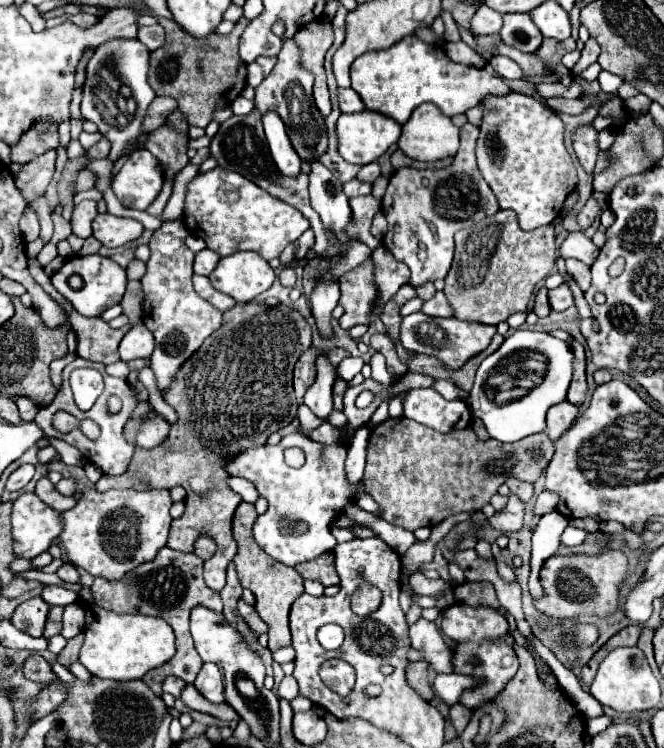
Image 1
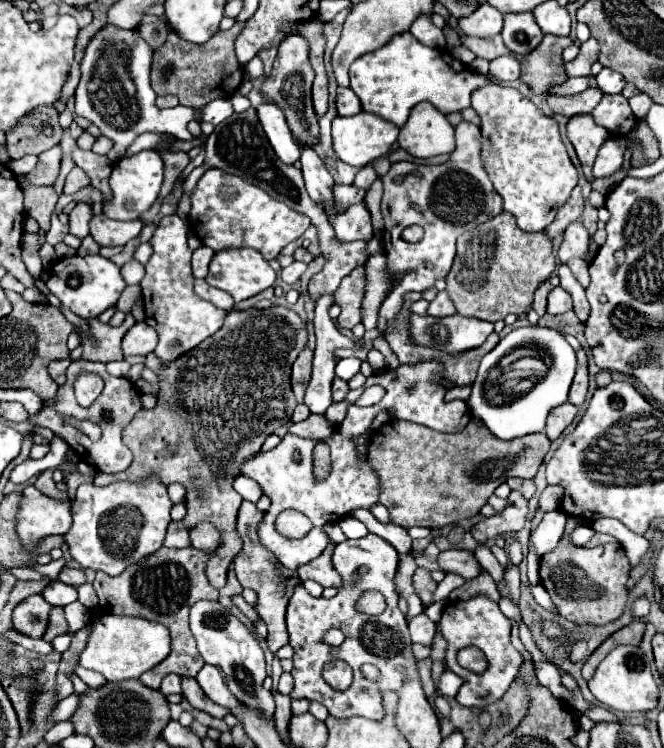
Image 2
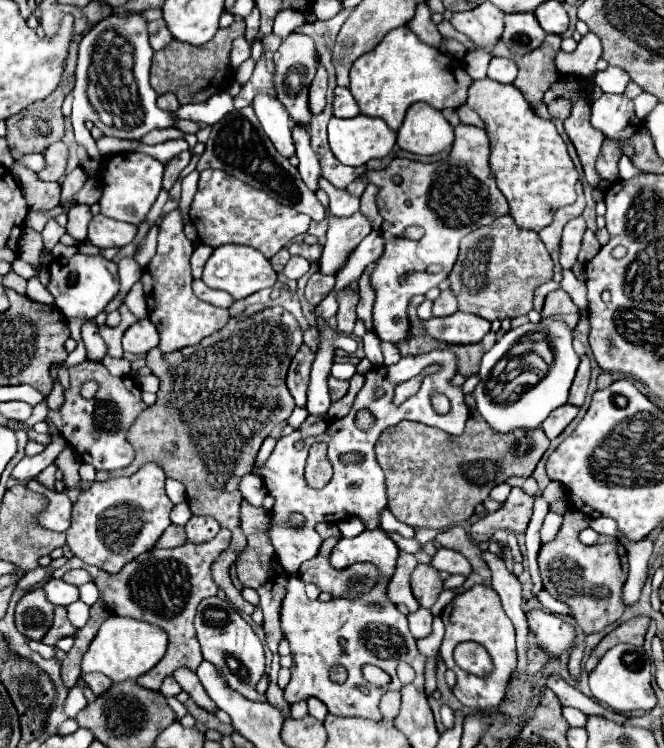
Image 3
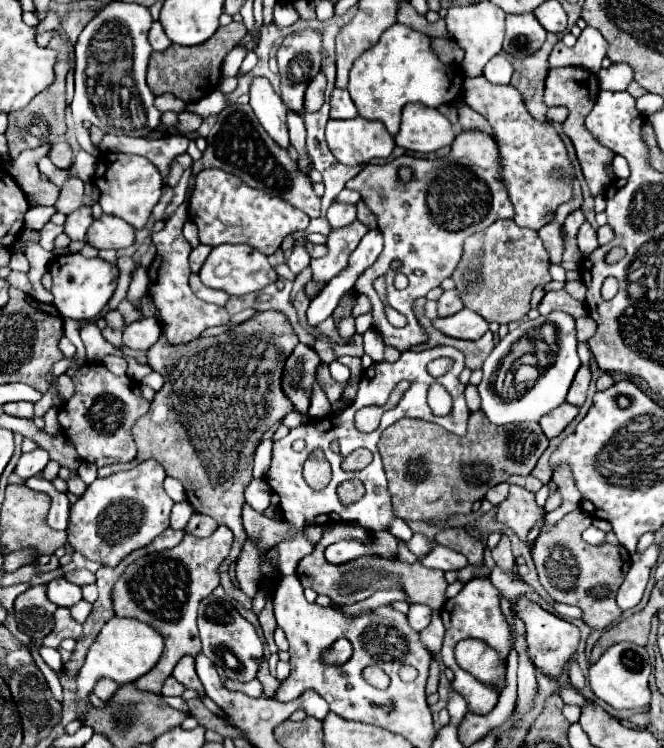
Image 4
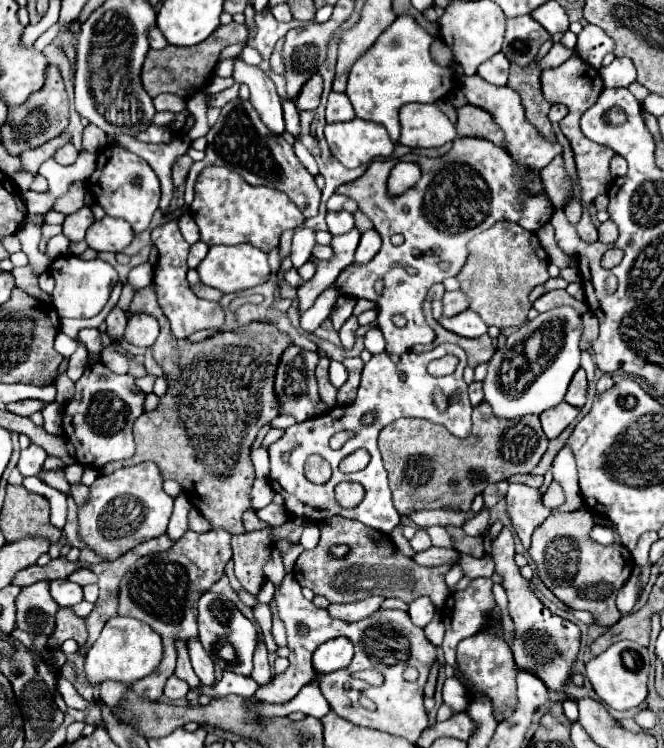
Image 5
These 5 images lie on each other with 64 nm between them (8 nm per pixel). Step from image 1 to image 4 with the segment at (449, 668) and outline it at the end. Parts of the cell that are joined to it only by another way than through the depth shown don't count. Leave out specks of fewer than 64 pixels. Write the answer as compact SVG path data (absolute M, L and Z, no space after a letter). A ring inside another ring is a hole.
M412 604L408 612L408 622L416 632L422 632L430 624L432 610L426 604Z

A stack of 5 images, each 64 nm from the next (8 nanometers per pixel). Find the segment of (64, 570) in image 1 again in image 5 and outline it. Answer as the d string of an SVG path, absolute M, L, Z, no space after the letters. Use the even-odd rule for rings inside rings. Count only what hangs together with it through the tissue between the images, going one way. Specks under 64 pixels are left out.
M78 568L74 570L70 576L68 576L70 582L76 582L80 586L86 586L86 584L96 584L96 574L88 568Z

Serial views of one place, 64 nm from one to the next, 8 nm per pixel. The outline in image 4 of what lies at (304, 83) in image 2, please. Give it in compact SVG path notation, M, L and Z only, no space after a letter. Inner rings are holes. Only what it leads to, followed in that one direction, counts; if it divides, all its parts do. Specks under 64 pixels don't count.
M302 30L284 38L278 48L276 60L280 68L280 98L292 110L302 114L304 110L304 92L310 80L320 72L320 50L322 50L322 34L316 30Z

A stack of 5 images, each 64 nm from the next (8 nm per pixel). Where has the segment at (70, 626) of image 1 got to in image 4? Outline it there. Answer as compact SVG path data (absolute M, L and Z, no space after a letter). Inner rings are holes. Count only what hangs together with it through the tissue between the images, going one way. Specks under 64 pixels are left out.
M80 600L78 604L74 604L74 606L70 608L70 616L72 616L76 622L82 624L82 622L88 618L90 610L92 610L92 604L88 604L86 600Z

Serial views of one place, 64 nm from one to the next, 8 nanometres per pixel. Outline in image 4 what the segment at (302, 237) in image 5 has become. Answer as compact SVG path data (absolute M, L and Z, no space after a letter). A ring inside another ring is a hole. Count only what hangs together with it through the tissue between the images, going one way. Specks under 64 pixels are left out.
M306 238L296 240L296 244L294 244L294 252L292 252L290 258L288 258L288 268L290 268L290 272L292 272L294 276L298 276L304 268L310 266L310 256L308 256L308 252L306 252L304 246L302 246L304 242L306 242Z

